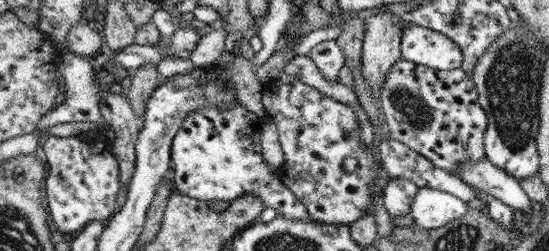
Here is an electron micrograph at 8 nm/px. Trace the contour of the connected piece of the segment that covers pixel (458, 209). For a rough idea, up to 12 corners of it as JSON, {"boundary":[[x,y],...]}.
{"boundary":[[421,187],[413,225],[445,226],[467,211],[459,197]]}

